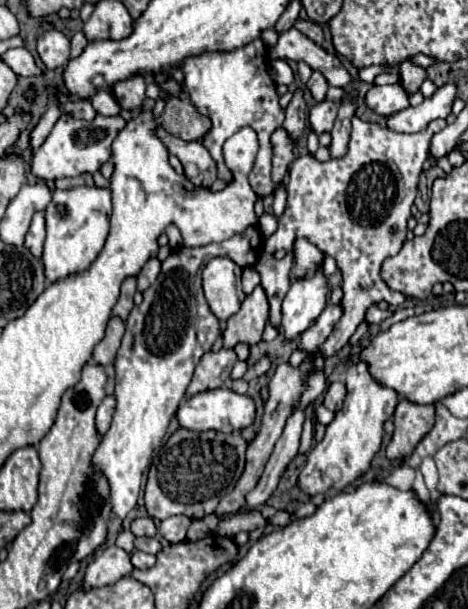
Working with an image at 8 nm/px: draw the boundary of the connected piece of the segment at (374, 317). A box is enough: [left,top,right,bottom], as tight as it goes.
[367,305,393,323]

